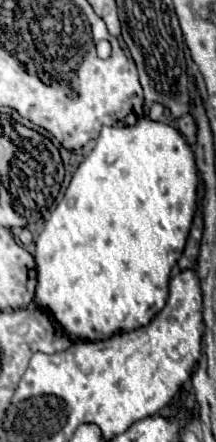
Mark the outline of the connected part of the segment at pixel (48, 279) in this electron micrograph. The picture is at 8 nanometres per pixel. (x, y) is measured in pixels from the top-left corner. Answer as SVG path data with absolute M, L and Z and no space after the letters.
M141 117L131 127L103 127L93 151L83 159L83 163L75 171L75 175L73 175L67 191L65 191L63 201L51 213L51 217L45 223L45 229L41 231L41 235L35 241L35 263L37 263L35 303L55 317L55 321L63 327L63 331L67 333L67 337L71 341L109 339L111 335L135 331L135 329L151 323L151 319L163 309L163 305L167 301L169 275L171 275L171 269L175 267L177 259L183 253L185 239L189 235L191 221L193 221L193 215L195 215L195 209L197 209L197 187L199 187L199 175L197 175L193 151L175 127L155 123L147 117Z

